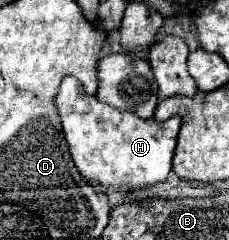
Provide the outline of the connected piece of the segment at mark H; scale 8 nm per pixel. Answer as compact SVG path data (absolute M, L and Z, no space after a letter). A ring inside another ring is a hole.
M71 75L63 79L57 93L57 107L71 157L85 179L99 181L105 191L109 189L143 189L153 183L165 181L171 171L171 157L181 127L181 117L167 121L141 119L131 111L117 111L99 103L95 95L87 95Z

